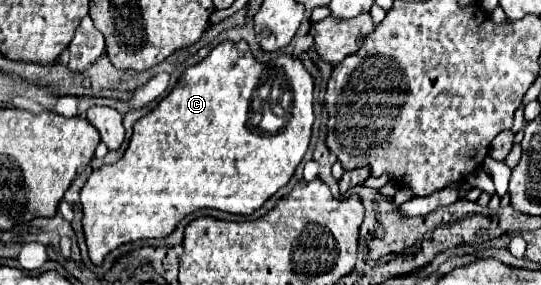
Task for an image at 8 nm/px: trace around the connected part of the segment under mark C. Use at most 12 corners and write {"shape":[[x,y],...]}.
{"shape":[[225,40],[81,190],[91,260],[289,182],[315,78]]}

